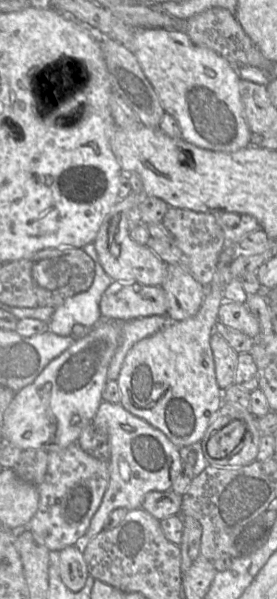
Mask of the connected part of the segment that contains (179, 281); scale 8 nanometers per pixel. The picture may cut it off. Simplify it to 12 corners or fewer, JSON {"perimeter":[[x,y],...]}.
{"perimeter":[[178,265],[161,288],[171,322],[199,311],[207,288]]}

